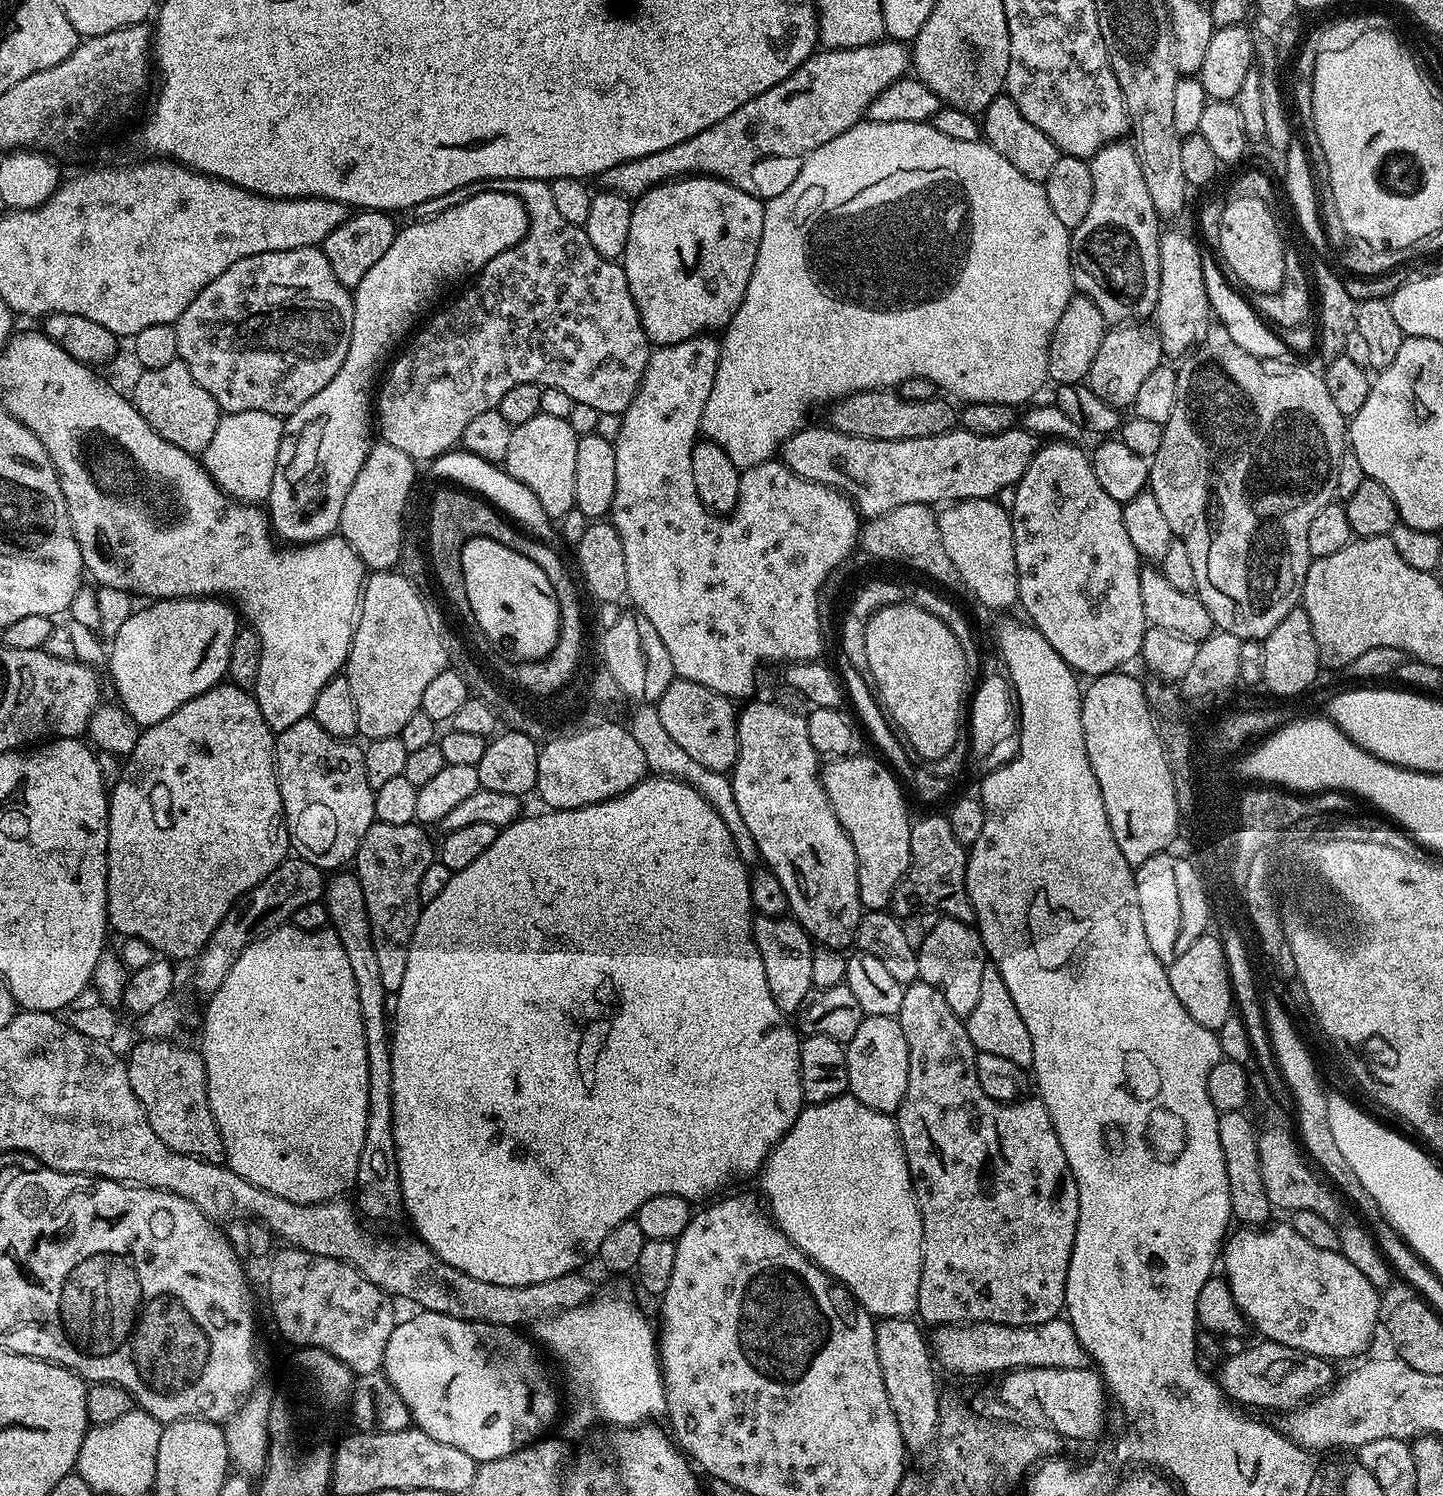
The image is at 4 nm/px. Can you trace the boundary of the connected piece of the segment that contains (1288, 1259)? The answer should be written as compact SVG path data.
M1269 1223L1267 1226L1240 1226L1225 1239L1222 1249L1222 1268L1224 1264L1223 1279L1226 1281L1228 1288L1232 1291L1232 1297L1236 1303L1236 1307L1241 1313L1261 1332L1264 1340L1273 1340L1275 1344L1281 1344L1287 1348L1293 1348L1296 1352L1305 1352L1306 1354L1314 1354L1321 1356L1323 1360L1329 1362L1337 1362L1336 1360L1348 1360L1351 1356L1363 1357L1364 1351L1368 1348L1368 1343L1372 1340L1372 1335L1376 1332L1376 1319L1380 1316L1380 1296L1381 1293L1370 1282L1370 1278L1366 1278L1366 1274L1361 1274L1352 1263L1346 1262L1343 1254L1331 1252L1330 1250L1318 1250L1318 1246L1310 1246L1310 1242L1306 1242L1306 1238L1302 1238L1302 1234L1298 1234L1298 1230L1292 1228L1291 1223L1276 1224Z

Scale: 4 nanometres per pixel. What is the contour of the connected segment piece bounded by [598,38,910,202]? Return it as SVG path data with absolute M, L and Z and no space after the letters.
M891 38L870 46L817 50L810 58L806 58L806 62L802 62L802 66L798 66L798 70L794 70L794 74L782 78L778 86L770 86L770 90L758 94L758 98L750 98L750 102L738 106L734 114L726 114L722 122L714 122L714 126L694 134L694 138L678 142L678 146L658 150L658 154L646 154L646 158L634 158L606 170L598 178L599 187L609 192L621 192L629 198L638 198L669 180L685 176L715 176L717 180L724 180L738 190L755 196L757 200L767 202L782 194L782 190L786 190L786 186L798 178L801 163L811 152L818 150L818 146L826 146L830 138L838 138L838 134L846 134L846 130L861 123L870 102L874 102L874 98L878 98L886 86L903 78L909 68L909 49L901 41Z

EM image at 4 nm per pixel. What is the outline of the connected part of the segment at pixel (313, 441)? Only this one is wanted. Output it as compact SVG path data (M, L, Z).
M487 190L468 197L466 202L450 206L429 220L411 223L397 231L394 242L390 242L390 250L386 250L386 254L382 254L382 258L378 258L378 262L366 270L362 282L358 282L352 292L354 326L350 330L350 350L346 350L346 362L342 362L342 370L330 378L326 390L318 390L310 402L302 402L302 406L298 406L298 410L291 412L284 420L284 433L278 446L278 462L274 466L274 482L270 486L266 511L273 533L289 545L313 544L339 529L346 494L350 494L350 486L354 484L354 478L358 476L358 470L362 468L362 462L368 457L368 451L374 443L373 389L377 387L390 357L417 327L416 319L435 302L436 295L447 284L463 276L478 274L495 256L522 242L528 232L526 206L520 199L512 192Z

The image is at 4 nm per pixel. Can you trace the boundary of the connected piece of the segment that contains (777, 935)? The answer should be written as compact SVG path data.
M757 915L752 921L752 937L758 946L758 954L762 954L762 966L766 970L766 982L770 985L770 995L778 1010L786 1014L795 1014L798 1006L802 1006L802 998L813 989L811 974L813 973L812 952L814 941L807 930L794 918L783 916Z

